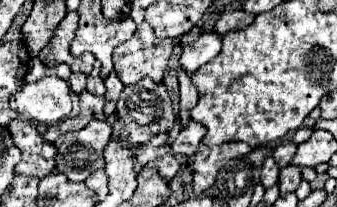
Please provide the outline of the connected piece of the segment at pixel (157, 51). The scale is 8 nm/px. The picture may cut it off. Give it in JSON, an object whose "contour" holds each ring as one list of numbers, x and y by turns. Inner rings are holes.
{"contour":[[143,22,137,26,135,34,115,48,113,64,123,84,135,84,137,80,149,76,153,82,161,82,169,56,173,52,173,40,165,38,155,44,153,28]]}

